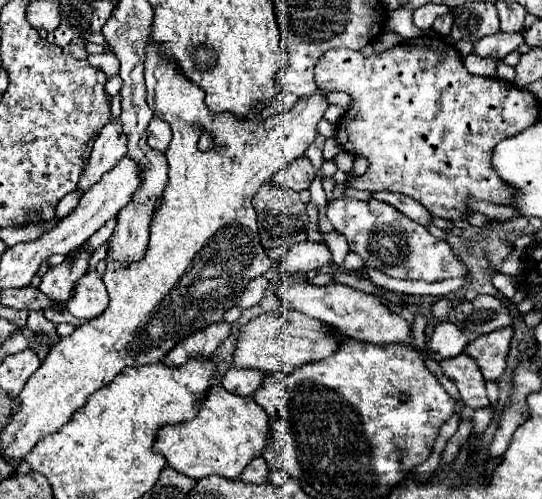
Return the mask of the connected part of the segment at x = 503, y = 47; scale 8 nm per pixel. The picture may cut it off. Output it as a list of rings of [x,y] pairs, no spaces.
[[[497,32],[491,36],[485,36],[481,40],[475,42],[475,54],[479,56],[495,56],[495,58],[503,58],[509,52],[515,52],[519,46],[525,44],[525,34],[523,32],[515,32],[515,34],[505,34],[505,32]]]

